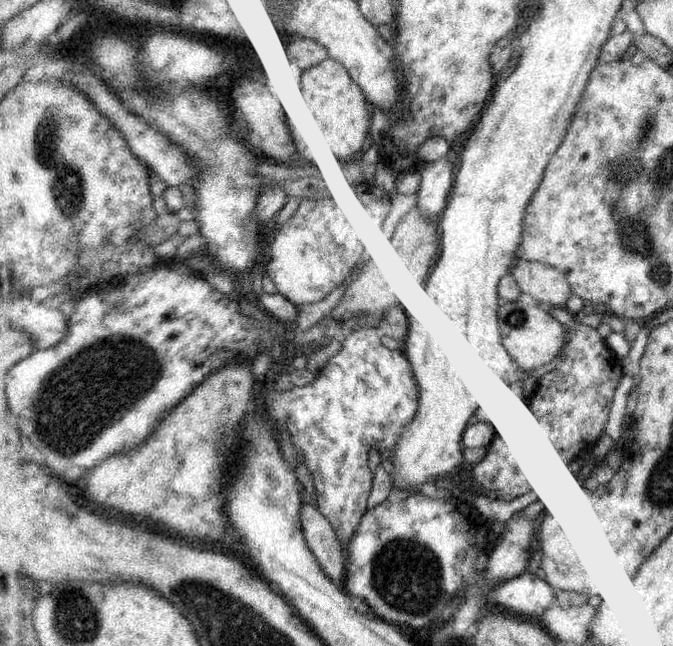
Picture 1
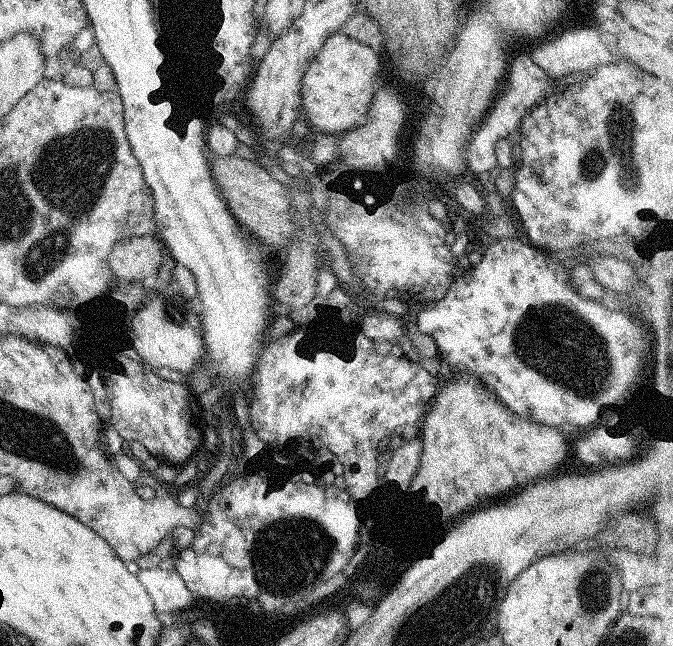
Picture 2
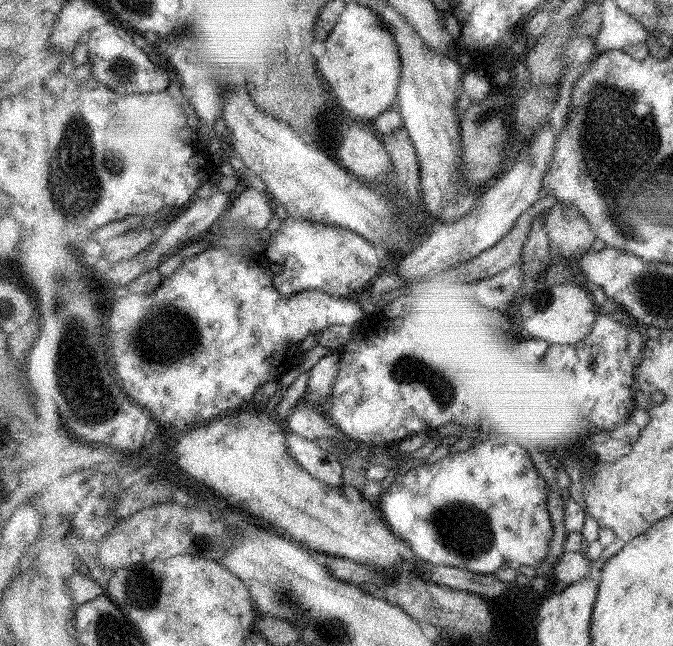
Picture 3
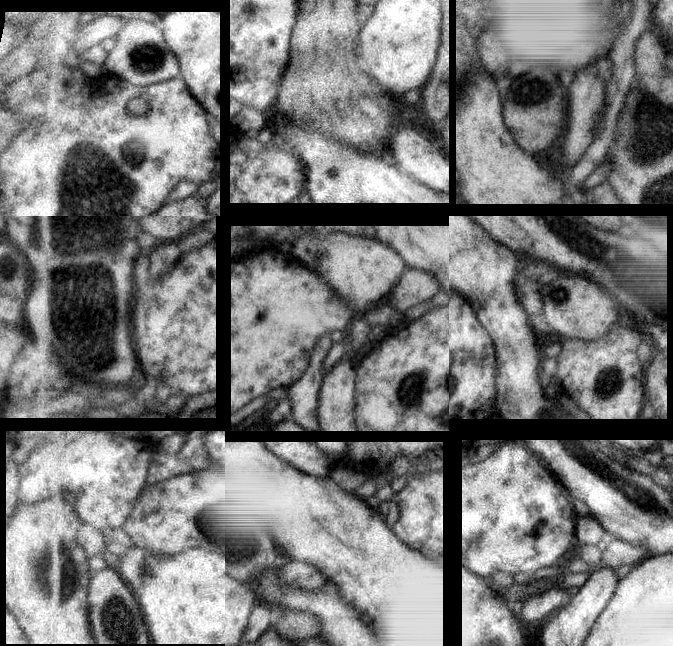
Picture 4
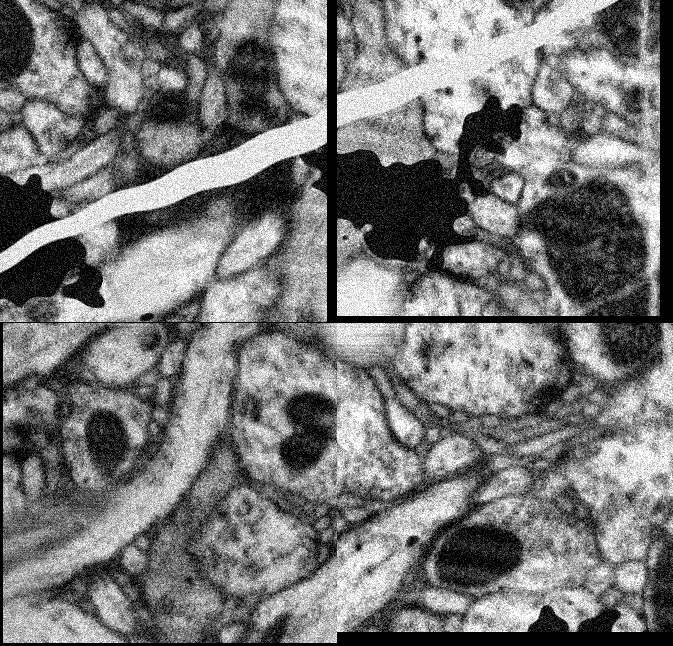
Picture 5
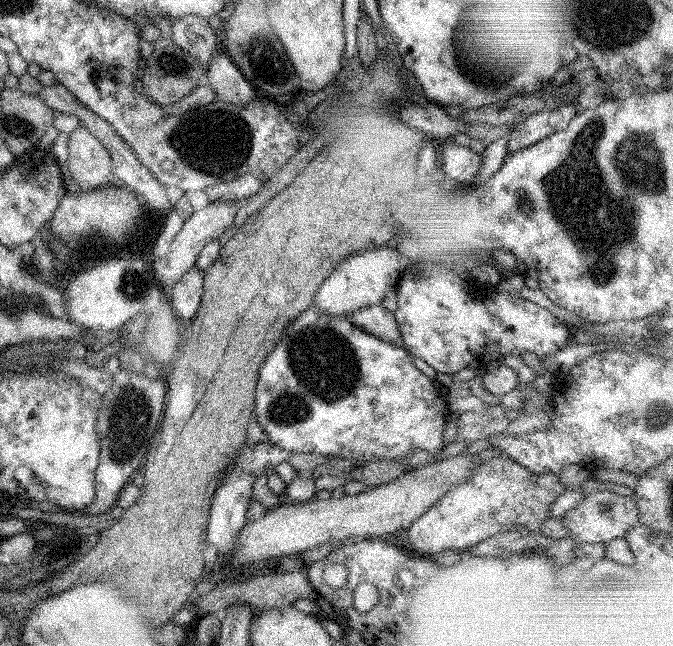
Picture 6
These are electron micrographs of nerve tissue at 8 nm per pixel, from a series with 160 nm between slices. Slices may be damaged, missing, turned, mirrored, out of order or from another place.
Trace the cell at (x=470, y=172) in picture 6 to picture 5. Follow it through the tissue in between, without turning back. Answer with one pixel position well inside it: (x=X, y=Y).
(x=489, y=214)

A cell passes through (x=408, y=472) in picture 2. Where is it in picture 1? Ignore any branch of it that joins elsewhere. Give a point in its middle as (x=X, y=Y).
(x=321, y=534)

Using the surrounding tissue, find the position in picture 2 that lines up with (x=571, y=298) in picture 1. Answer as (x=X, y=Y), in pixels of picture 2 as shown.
(x=120, y=287)

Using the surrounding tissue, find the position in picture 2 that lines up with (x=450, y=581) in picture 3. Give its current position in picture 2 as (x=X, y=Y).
(x=295, y=607)

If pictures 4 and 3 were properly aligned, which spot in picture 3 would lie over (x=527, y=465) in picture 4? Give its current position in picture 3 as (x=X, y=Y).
(x=516, y=456)

